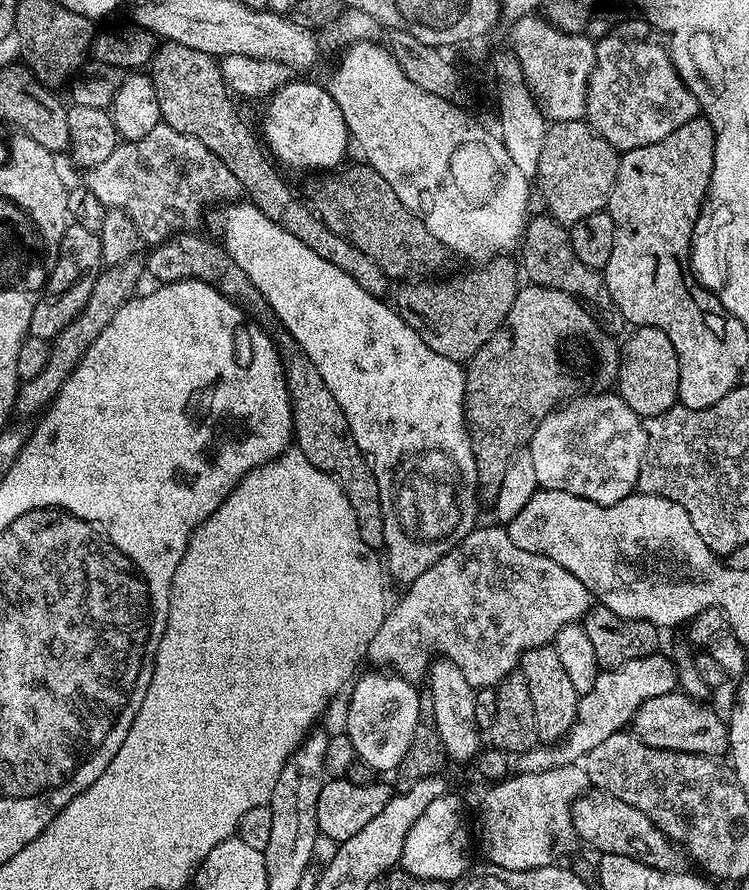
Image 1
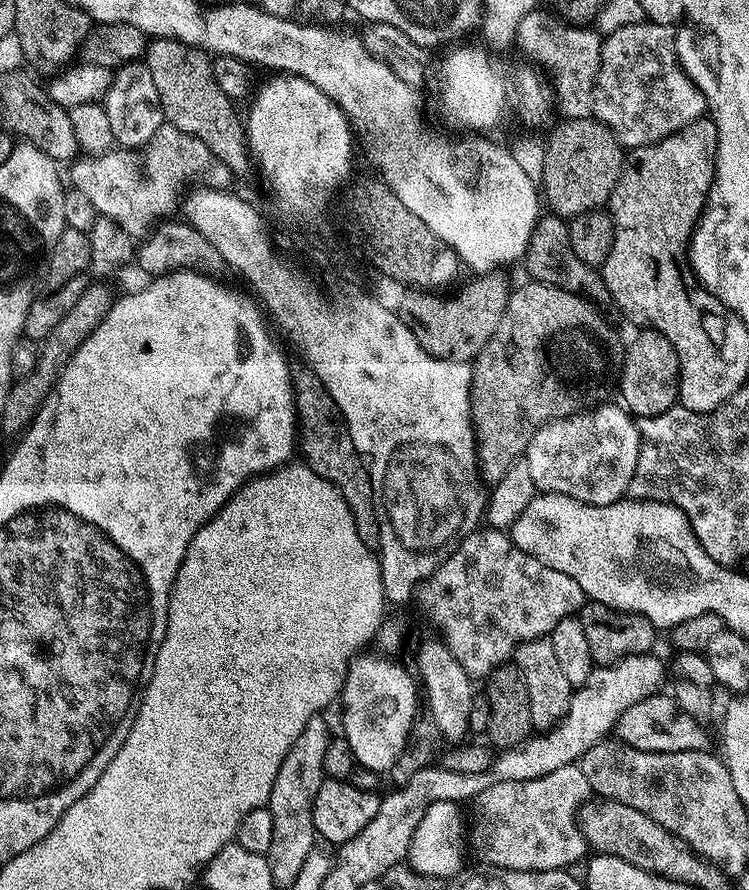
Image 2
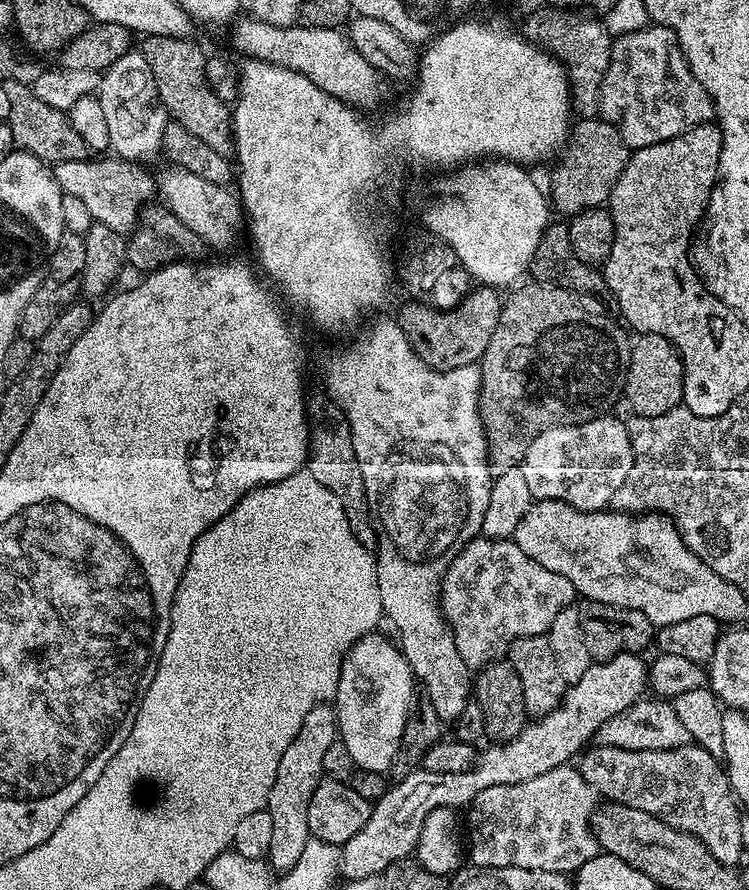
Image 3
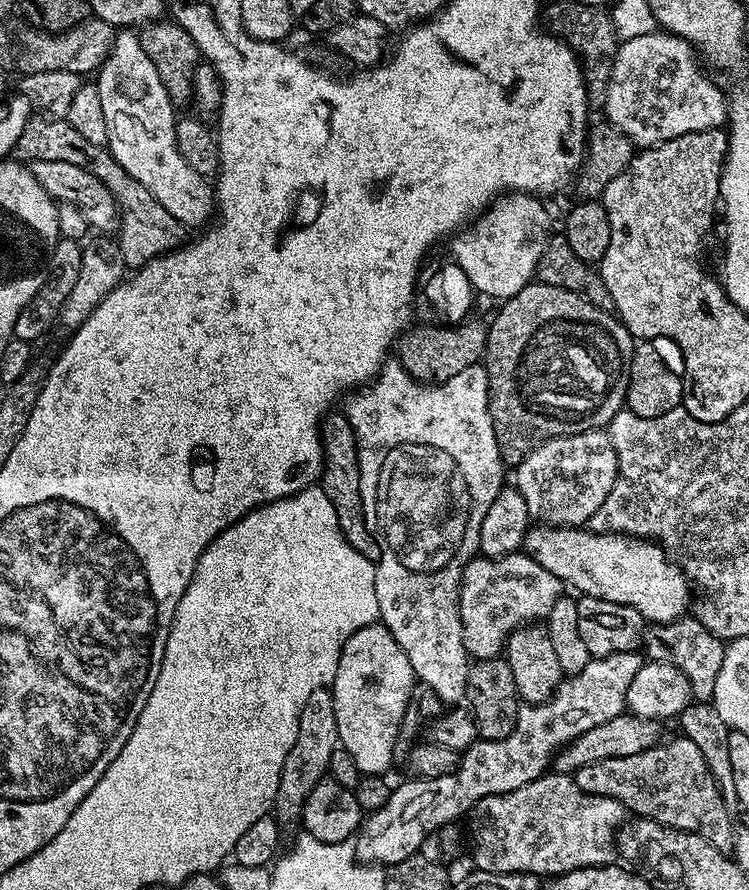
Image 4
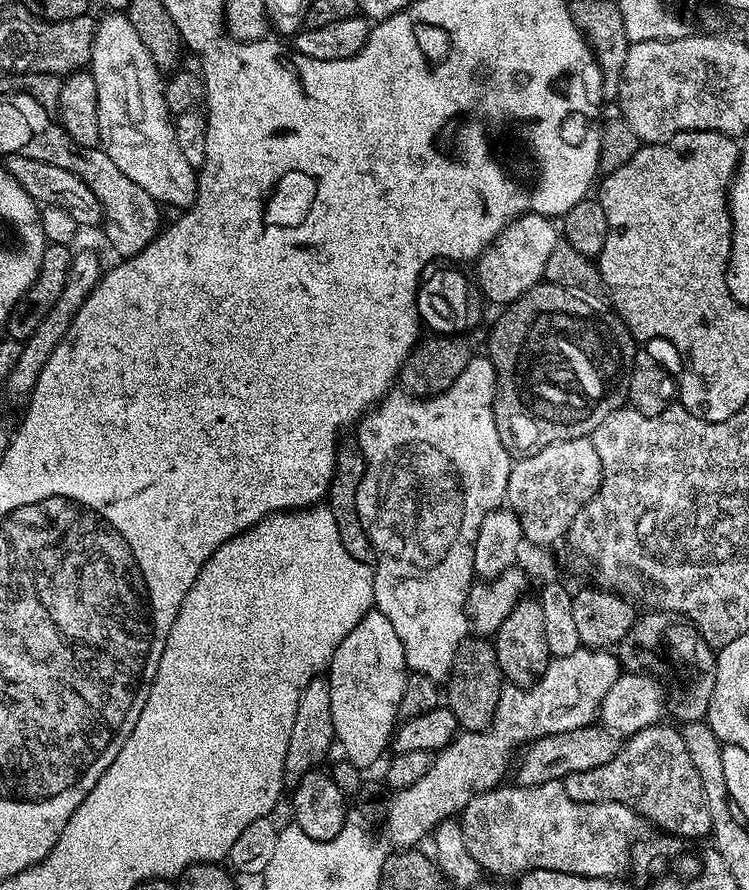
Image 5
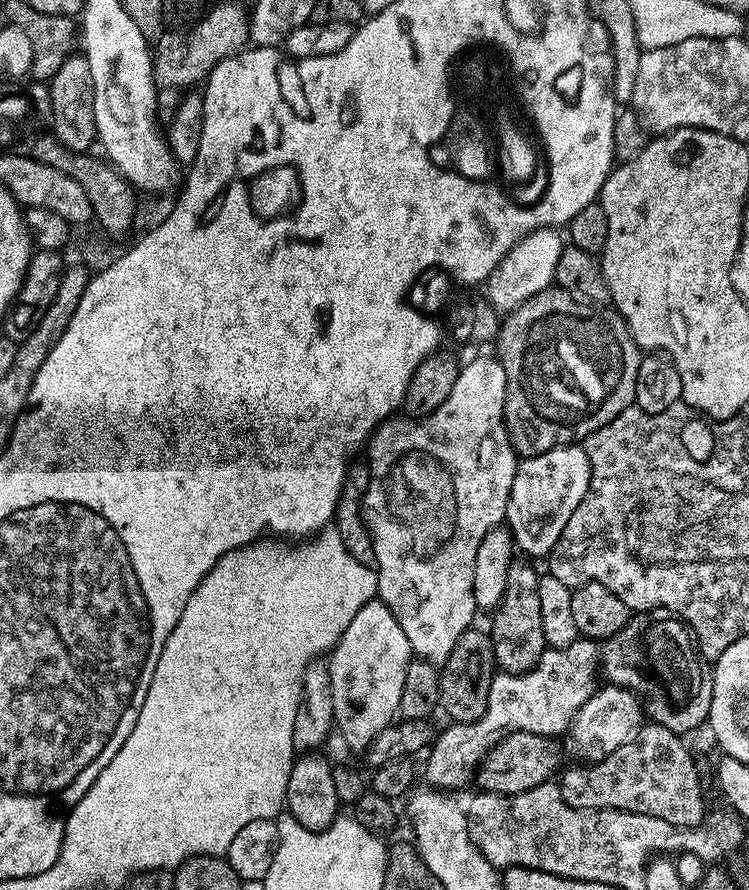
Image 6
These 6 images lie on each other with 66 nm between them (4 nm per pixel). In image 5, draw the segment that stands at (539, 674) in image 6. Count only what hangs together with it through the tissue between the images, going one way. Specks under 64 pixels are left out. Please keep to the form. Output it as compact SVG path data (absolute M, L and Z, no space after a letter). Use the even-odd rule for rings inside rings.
M581 646L574 650L574 654L566 654L549 659L546 670L540 675L535 684L521 686L519 684L508 684L501 688L496 717L488 727L480 732L461 731L453 740L440 751L435 753L432 765L422 778L418 779L409 788L397 791L391 797L391 804L388 808L388 817L383 820L382 828L388 835L387 843L400 850L412 850L424 835L431 833L441 821L455 817L464 811L477 796L491 788L501 787L504 775L509 775L514 764L514 757L518 750L523 749L525 744L531 740L537 740L550 734L562 734L566 730L578 730L593 723L597 719L600 703L610 691L617 678L622 673L622 665L611 651L602 648L585 648Z

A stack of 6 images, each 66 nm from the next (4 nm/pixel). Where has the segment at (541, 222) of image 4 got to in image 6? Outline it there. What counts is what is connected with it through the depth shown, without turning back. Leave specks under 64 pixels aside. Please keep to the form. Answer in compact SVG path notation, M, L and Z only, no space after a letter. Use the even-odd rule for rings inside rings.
M539 228L526 234L491 272L486 281L486 299L489 304L494 305L497 312L513 312L515 308L522 306L522 302L534 298L534 294L553 287L558 270L558 258L562 258L562 250L566 247L565 237L561 233L560 237L558 233L556 228Z

